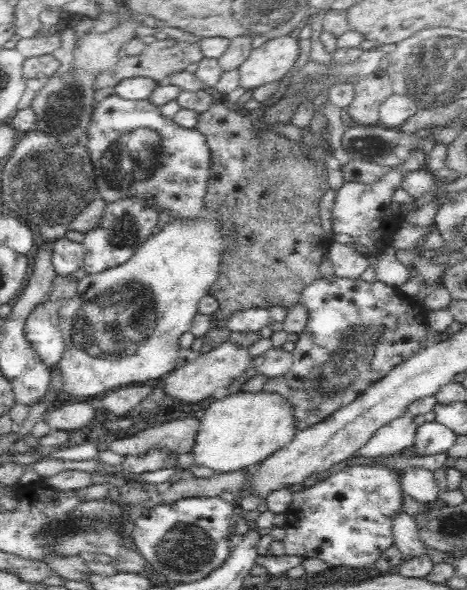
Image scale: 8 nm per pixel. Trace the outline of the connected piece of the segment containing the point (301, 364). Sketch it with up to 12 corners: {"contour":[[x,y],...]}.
{"contour":[[336,275],[263,387],[308,429],[429,345],[428,311]]}

